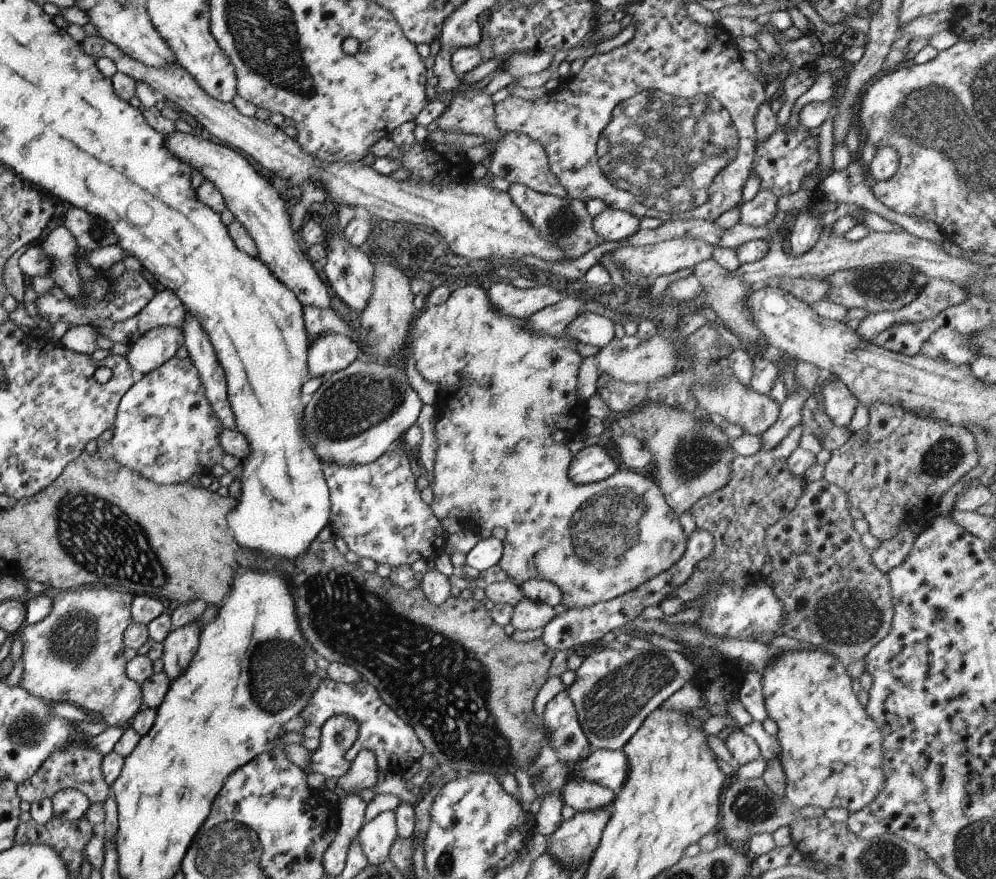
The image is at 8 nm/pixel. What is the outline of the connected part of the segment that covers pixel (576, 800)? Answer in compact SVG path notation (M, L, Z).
M577 776L569 778L561 790L561 800L575 812L608 808L613 798L613 791L609 788L581 780Z

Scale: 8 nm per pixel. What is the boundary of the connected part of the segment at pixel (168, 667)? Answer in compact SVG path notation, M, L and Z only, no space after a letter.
M191 622L191 624L169 631L167 638L163 640L160 659L163 674L169 678L169 682L181 676L185 668L189 666L191 658L197 652L200 629L199 623Z

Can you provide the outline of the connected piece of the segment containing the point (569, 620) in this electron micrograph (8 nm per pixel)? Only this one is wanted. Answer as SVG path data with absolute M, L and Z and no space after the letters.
M695 527L693 532L686 537L685 546L685 552L671 568L646 580L637 588L621 596L595 603L587 608L558 609L556 615L542 628L540 639L552 651L565 651L571 646L579 646L579 644L600 640L605 632L614 631L624 621L633 620L647 606L658 606L662 600L672 596L672 592L677 587L681 587L685 582L695 578L695 573L701 566L702 560L705 560L713 550L713 538L709 532L703 532L703 530Z

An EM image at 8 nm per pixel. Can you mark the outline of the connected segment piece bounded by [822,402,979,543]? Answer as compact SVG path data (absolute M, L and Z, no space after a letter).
M880 402L871 403L867 412L867 426L851 433L845 443L830 452L822 478L845 492L847 504L863 514L868 532L881 543L896 534L899 525L907 518L915 518L917 514L924 517L927 512L931 512L937 502L941 502L943 493L977 466L979 455L972 433L963 425L951 425L946 421L916 415L899 406Z

